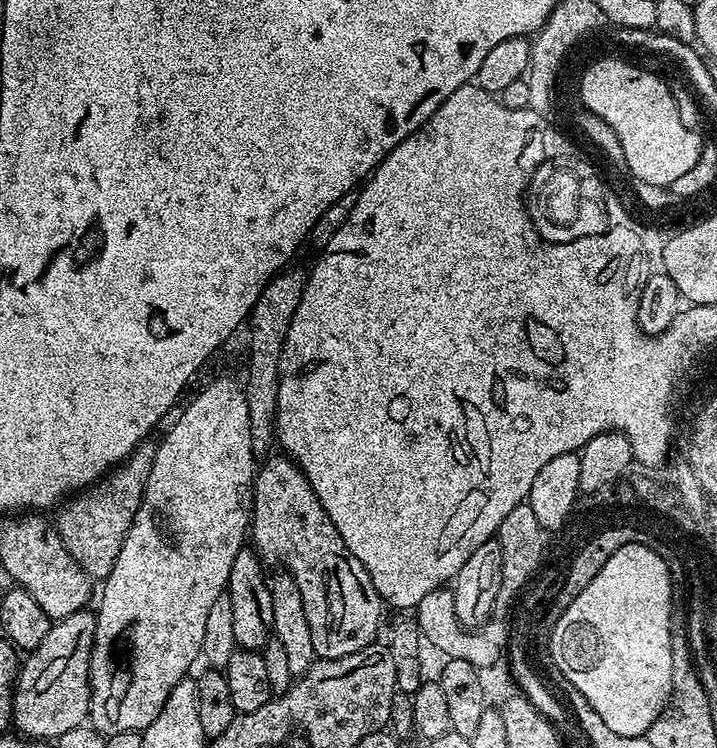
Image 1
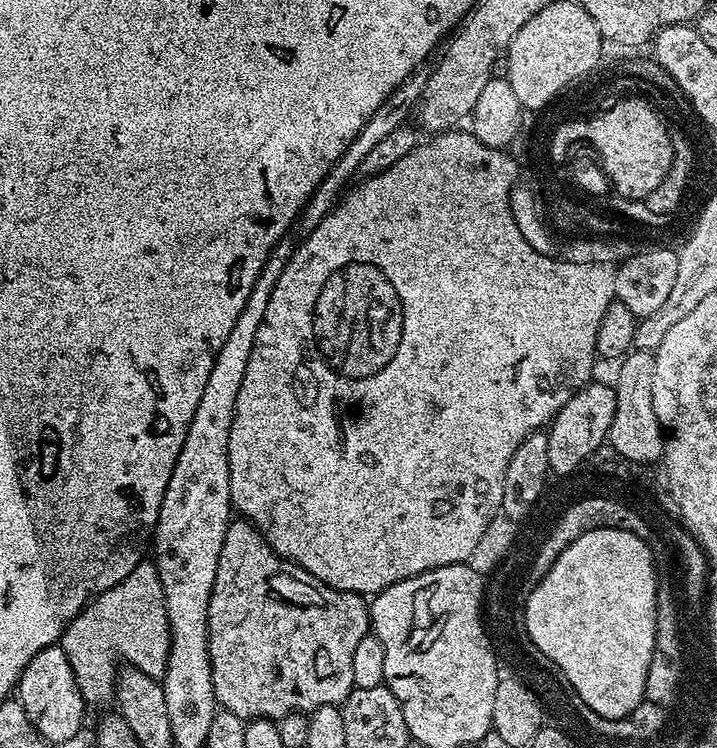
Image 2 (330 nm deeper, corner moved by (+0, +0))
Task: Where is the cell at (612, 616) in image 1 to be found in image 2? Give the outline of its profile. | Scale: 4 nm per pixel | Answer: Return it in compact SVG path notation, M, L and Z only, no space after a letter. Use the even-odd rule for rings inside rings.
M628 528L590 530L586 534L582 534L582 538L570 542L570 546L566 546L566 550L562 550L560 557L548 567L548 573L540 577L540 581L534 586L525 606L526 630L530 634L534 646L538 646L538 650L542 650L546 654L546 658L561 668L562 674L566 674L571 686L574 686L574 690L578 692L582 701L586 702L586 706L591 706L597 714L606 719L622 719L623 712L631 713L634 711L637 707L635 701L638 698L644 700L644 695L640 693L638 642L644 636L644 630L640 628L640 624L648 622L648 572L646 572L648 551L646 551L646 546L642 538L635 537Z

